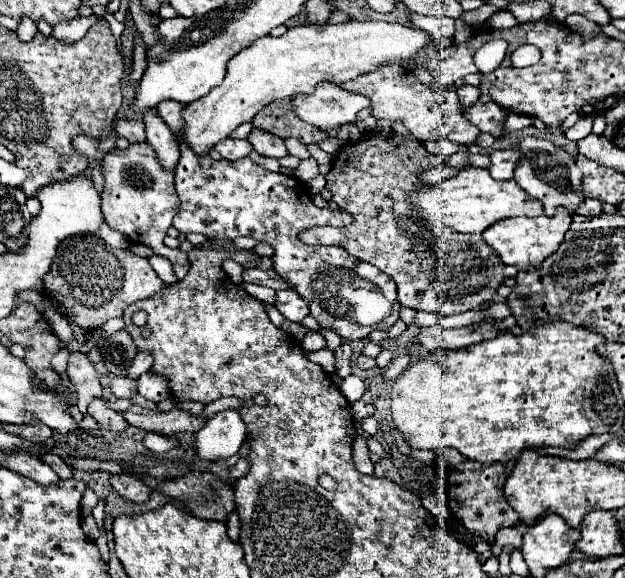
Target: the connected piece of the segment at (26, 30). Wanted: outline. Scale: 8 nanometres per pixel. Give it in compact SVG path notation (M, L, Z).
M20 19L18 21L18 29L16 29L16 33L18 33L18 37L20 37L20 41L28 41L28 39L32 39L32 35L36 35L36 23L32 21L32 19Z

